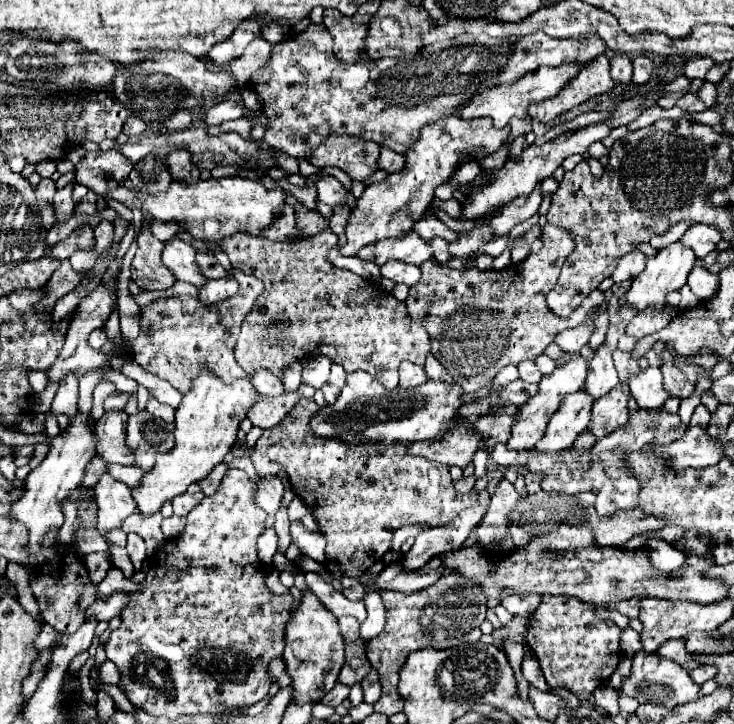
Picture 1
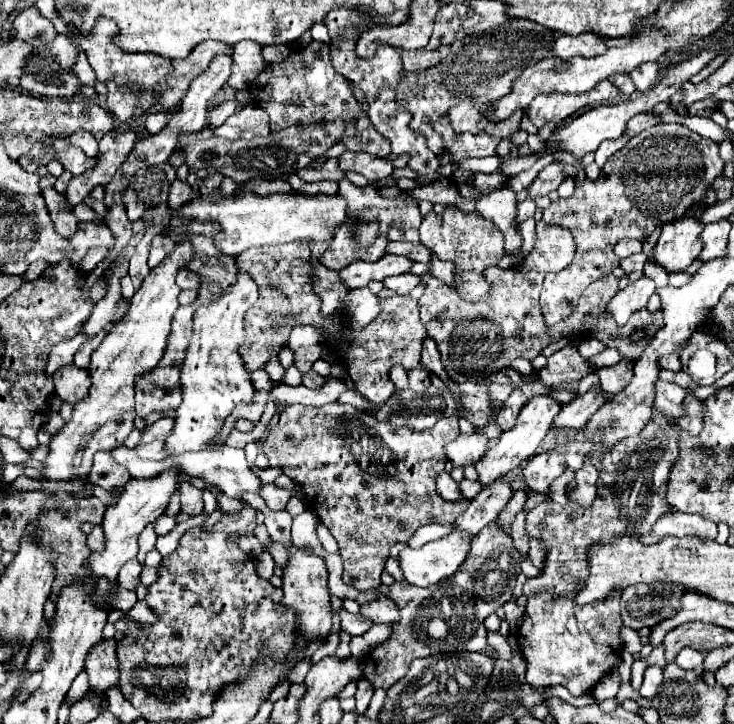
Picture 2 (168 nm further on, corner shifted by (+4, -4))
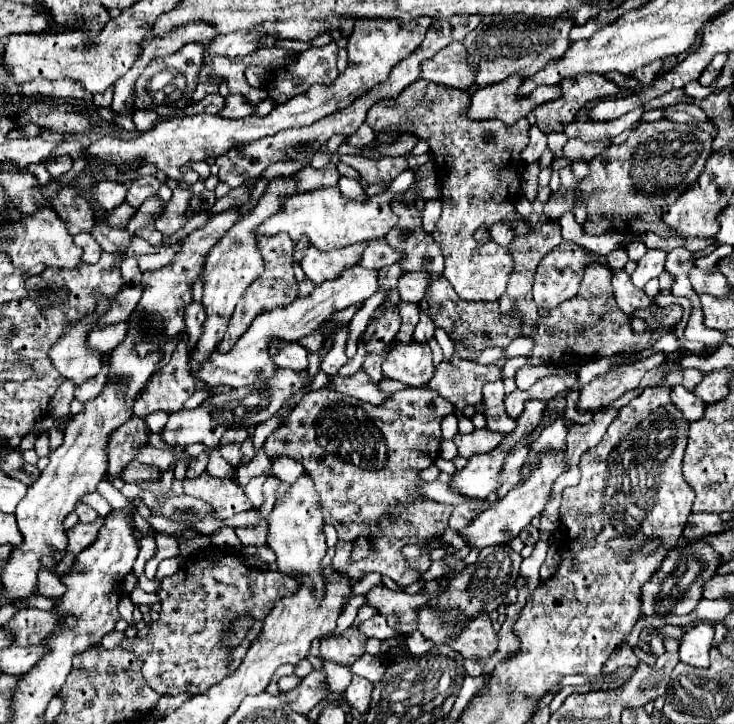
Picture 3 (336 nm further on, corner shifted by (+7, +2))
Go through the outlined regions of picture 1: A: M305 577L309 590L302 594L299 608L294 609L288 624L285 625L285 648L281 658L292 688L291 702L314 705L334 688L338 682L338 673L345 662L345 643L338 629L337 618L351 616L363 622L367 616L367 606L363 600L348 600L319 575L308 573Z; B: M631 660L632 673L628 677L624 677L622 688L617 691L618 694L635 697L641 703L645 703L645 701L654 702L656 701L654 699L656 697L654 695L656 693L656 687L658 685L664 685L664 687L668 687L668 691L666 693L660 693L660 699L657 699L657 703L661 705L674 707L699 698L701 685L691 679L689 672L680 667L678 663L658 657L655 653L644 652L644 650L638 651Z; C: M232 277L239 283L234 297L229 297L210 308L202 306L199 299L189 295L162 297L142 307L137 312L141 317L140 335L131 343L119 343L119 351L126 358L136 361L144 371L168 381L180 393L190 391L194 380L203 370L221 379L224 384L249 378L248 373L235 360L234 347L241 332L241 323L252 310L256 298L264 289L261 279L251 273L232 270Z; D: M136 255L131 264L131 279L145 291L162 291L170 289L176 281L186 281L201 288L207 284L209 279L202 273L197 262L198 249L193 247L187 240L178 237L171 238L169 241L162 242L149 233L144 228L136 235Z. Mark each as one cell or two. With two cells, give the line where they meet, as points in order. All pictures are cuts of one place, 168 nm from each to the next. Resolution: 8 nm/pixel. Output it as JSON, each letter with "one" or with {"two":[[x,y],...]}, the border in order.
{"A":{"two":[[308,591],[323,604],[336,618]]},"B":"one","C":"one","D":{"two":[[165,242],[161,253],[161,260],[172,271],[176,280]]}}

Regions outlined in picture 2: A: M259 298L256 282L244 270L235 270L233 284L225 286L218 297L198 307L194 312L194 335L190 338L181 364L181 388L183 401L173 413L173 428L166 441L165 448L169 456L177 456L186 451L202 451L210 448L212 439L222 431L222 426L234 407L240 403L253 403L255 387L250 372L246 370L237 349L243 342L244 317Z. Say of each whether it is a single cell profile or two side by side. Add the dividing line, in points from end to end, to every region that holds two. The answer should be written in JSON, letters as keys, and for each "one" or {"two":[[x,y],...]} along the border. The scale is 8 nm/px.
{"A":"one"}

